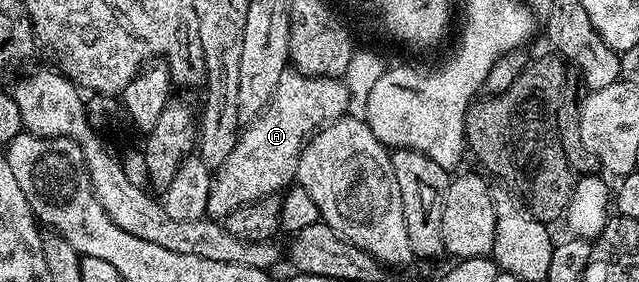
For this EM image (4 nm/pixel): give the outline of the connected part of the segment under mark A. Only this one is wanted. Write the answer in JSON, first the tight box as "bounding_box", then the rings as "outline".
{"bounding_box":[205,70,350,221],"outline":[[[287,70],[280,78],[270,99],[270,107],[263,110],[255,120],[249,121],[241,129],[232,154],[217,169],[210,185],[205,215],[215,221],[225,221],[228,214],[239,210],[248,203],[254,203],[265,196],[273,196],[291,187],[298,174],[298,159],[302,145],[322,127],[323,124],[338,119],[347,111],[350,104],[350,92],[342,85],[343,81],[329,76],[303,76],[301,72]]]}

